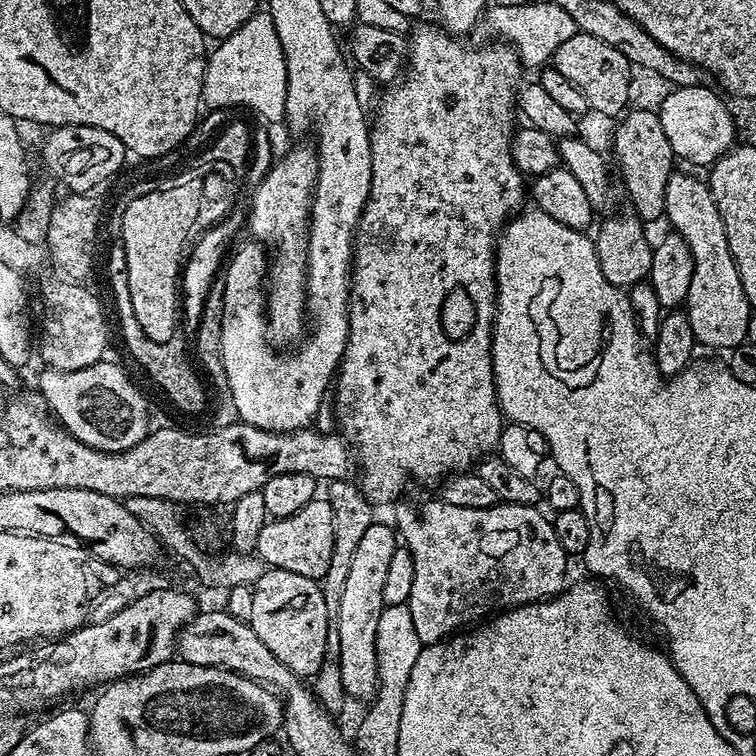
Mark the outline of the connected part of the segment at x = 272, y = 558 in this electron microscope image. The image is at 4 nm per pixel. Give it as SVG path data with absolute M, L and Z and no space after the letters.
M326 498L311 500L294 514L269 519L261 528L254 545L255 555L268 568L290 570L314 581L321 581L329 569L334 549L334 516Z

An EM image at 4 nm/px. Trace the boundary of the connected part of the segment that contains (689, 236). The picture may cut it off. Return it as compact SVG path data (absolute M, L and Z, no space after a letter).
M680 170L673 171L672 177L666 182L666 206L664 216L673 224L674 232L689 244L693 255L693 278L686 301L686 313L689 318L693 338L697 345L705 344L708 348L724 348L731 350L745 343L748 338L748 318L750 309L746 290L742 290L742 278L738 274L738 266L730 254L730 246L724 229L724 217L721 216L718 206L712 197L712 191L707 183L696 176L687 176Z

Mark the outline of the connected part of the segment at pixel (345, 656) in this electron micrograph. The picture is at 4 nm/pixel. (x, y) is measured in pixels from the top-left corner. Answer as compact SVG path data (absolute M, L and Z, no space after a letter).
M373 522L358 541L354 549L350 568L346 573L345 586L340 599L334 604L334 625L338 632L338 662L344 695L349 701L371 702L379 686L378 654L375 650L375 627L379 614L385 608L382 585L390 570L390 558L398 546L398 533L391 523Z

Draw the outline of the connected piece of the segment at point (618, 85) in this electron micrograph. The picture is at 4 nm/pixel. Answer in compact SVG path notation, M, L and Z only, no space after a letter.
M577 30L574 38L569 38L562 42L562 46L558 46L558 50L552 55L551 63L558 70L558 74L570 78L570 82L574 82L574 86L578 86L578 90L586 94L586 102L593 113L601 112L604 116L616 118L629 107L627 95L633 63L621 52L614 50L614 46L602 42L602 38L594 38Z

